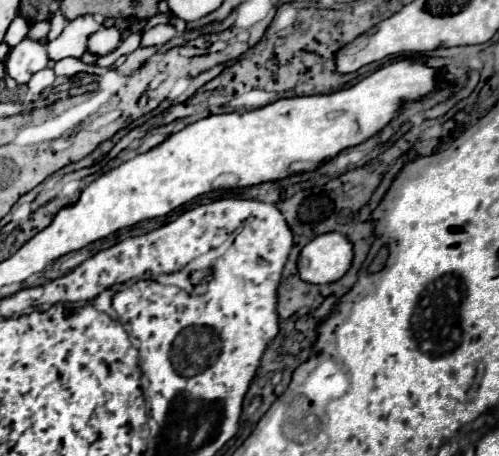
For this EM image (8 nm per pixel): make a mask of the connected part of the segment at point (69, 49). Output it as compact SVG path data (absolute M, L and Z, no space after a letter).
M79 16L75 20L71 20L63 34L47 44L49 50L49 58L51 60L63 60L63 58L81 58L83 52L87 52L87 38L97 32L101 28L101 24L95 20L95 16Z

